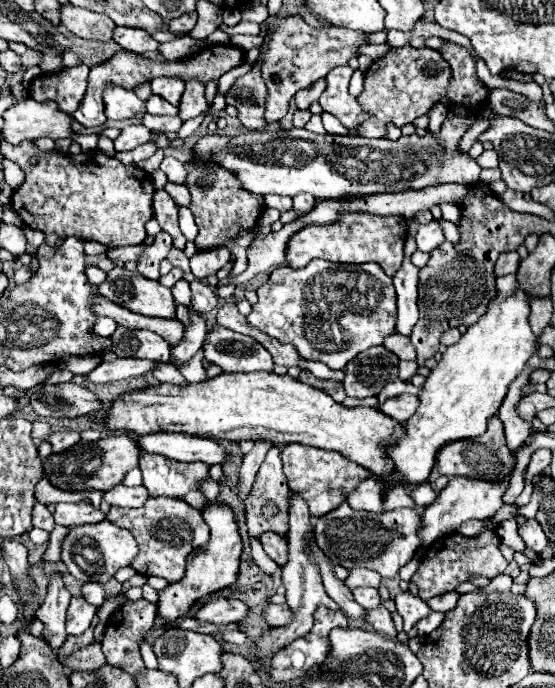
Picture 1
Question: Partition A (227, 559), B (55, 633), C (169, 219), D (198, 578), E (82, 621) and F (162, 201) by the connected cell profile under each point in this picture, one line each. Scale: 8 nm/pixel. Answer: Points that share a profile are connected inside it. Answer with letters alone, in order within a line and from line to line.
A D
B
C F
E

